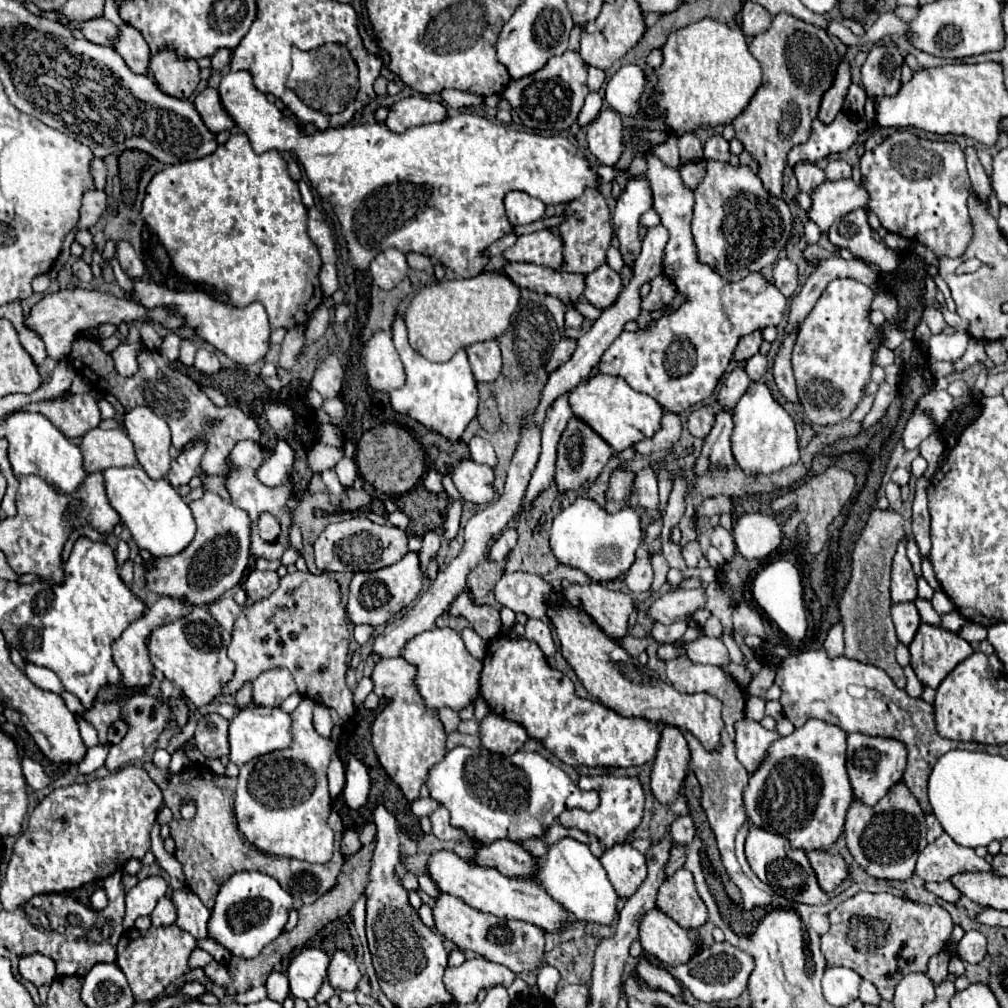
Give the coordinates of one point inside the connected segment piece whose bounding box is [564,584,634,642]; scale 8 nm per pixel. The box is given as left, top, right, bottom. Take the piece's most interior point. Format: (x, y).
(610, 609)

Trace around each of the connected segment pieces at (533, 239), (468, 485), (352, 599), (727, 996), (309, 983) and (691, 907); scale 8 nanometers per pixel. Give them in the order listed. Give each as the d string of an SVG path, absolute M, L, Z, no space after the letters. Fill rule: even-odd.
M548 228L518 236L516 244L502 252L506 262L530 262L562 268L562 242Z
M460 460L452 470L450 478L458 488L460 496L474 504L488 504L494 496L494 472L486 464L474 460Z
M408 552L396 564L380 568L376 572L358 572L350 582L350 596L346 608L348 618L356 624L370 624L370 626L388 622L388 618L400 614L402 608L406 608L420 594L422 582L424 582L424 572L420 568L418 552Z
M714 942L712 946L704 948L696 958L692 958L686 966L678 966L678 968L670 968L664 966L662 962L658 962L658 958L650 958L652 964L658 964L662 968L666 968L676 980L680 980L692 994L696 1000L700 1002L720 1002L720 1000L734 1000L738 998L746 986L748 986L748 976L754 970L754 958L740 950L738 946L730 944L730 942Z
M318 948L300 950L300 954L292 960L288 968L290 992L302 1000L314 998L324 980L328 978L328 964L330 956L324 950Z
M680 868L662 882L656 906L686 930L698 930L708 920L708 908L698 896L694 878L686 868Z

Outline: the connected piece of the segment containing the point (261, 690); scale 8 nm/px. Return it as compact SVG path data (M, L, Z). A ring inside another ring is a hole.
M274 668L274 670L262 672L254 680L256 706L278 706L294 692L296 692L296 682L286 668Z

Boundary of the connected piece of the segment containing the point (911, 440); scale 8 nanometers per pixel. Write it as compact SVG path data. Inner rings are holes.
M912 414L912 418L908 420L904 434L902 434L902 444L906 450L918 448L918 444L928 438L934 430L934 422L930 422L930 418L926 418L926 414Z

